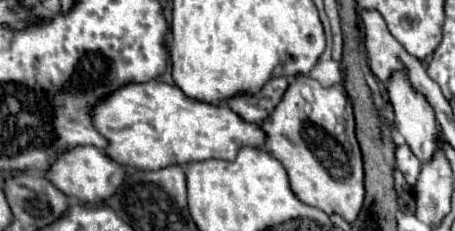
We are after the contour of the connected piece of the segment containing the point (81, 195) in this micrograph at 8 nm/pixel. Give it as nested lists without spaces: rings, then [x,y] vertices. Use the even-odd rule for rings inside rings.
[[[75,146],[63,154],[57,156],[57,160],[49,166],[45,178],[59,188],[67,198],[75,198],[79,202],[101,202],[115,194],[119,184],[123,182],[125,170],[117,162],[113,162],[109,156],[105,156],[95,146]]]

